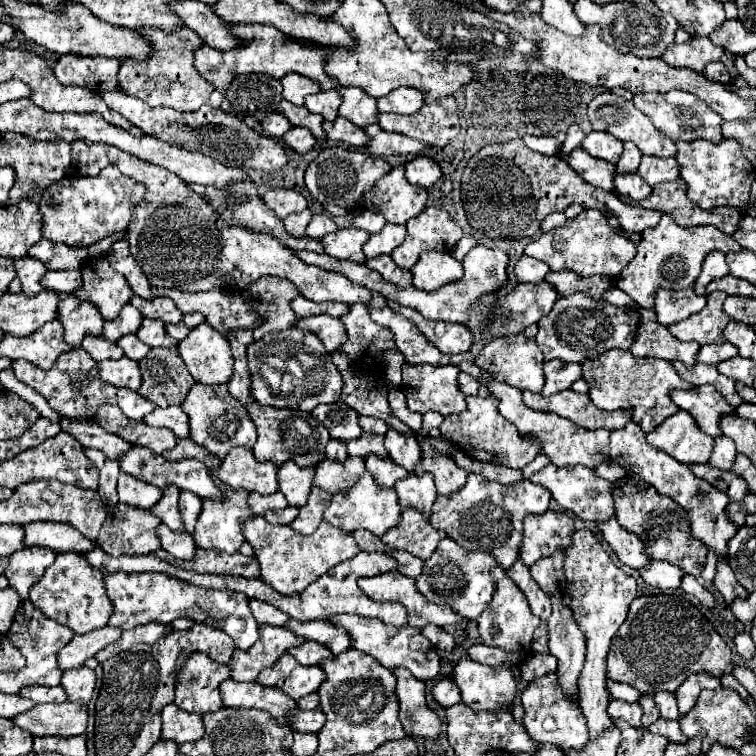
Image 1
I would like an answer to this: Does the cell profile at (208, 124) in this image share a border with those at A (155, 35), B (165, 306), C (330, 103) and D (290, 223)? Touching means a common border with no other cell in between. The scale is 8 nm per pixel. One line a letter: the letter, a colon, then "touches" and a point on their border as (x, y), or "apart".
A: touches (158, 106)
B: apart
C: apart
D: apart

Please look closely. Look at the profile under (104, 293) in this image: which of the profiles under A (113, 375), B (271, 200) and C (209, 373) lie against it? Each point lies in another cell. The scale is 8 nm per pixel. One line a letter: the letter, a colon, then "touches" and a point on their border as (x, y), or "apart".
A: apart
B: apart
C: apart

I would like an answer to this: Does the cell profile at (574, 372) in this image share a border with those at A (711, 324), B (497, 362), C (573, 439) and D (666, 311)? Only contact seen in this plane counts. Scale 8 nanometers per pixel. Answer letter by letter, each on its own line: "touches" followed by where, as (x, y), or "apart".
A: apart
B: touches (543, 376)
C: apart
D: apart

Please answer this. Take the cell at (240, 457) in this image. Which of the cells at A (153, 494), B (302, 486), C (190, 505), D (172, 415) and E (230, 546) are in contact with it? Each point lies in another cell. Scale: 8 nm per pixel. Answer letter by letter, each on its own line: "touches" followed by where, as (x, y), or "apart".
A: apart
B: touches (277, 478)
C: apart
D: apart
E: touches (227, 485)

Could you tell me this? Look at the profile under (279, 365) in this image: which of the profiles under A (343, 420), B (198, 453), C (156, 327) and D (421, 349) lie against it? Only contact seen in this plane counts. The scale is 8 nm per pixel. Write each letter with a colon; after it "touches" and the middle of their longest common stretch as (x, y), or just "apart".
A: touches (324, 403)
B: apart
C: apart
D: apart

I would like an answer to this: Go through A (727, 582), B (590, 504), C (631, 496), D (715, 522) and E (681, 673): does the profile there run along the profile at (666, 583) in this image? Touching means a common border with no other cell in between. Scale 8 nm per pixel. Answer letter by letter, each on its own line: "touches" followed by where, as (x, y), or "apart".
A: apart
B: apart
C: touches (670, 563)
D: apart
E: touches (666, 591)

